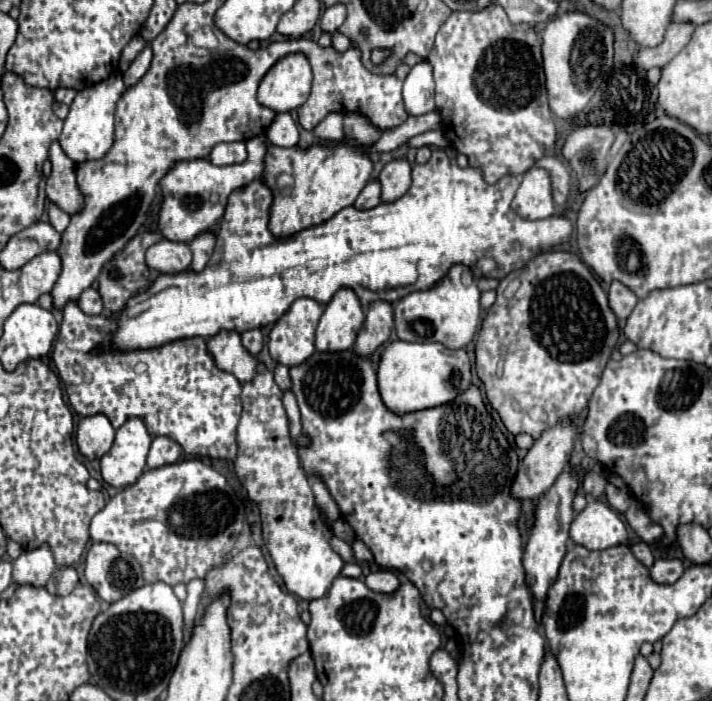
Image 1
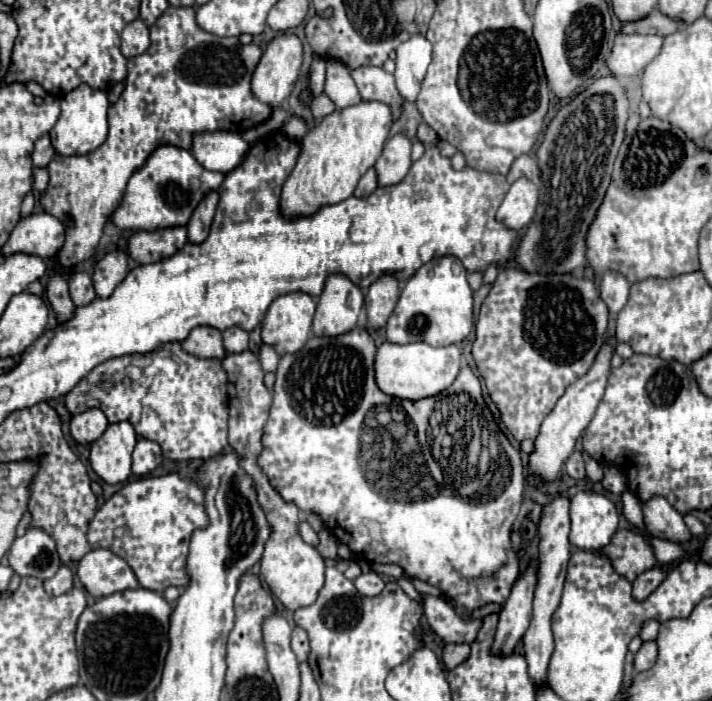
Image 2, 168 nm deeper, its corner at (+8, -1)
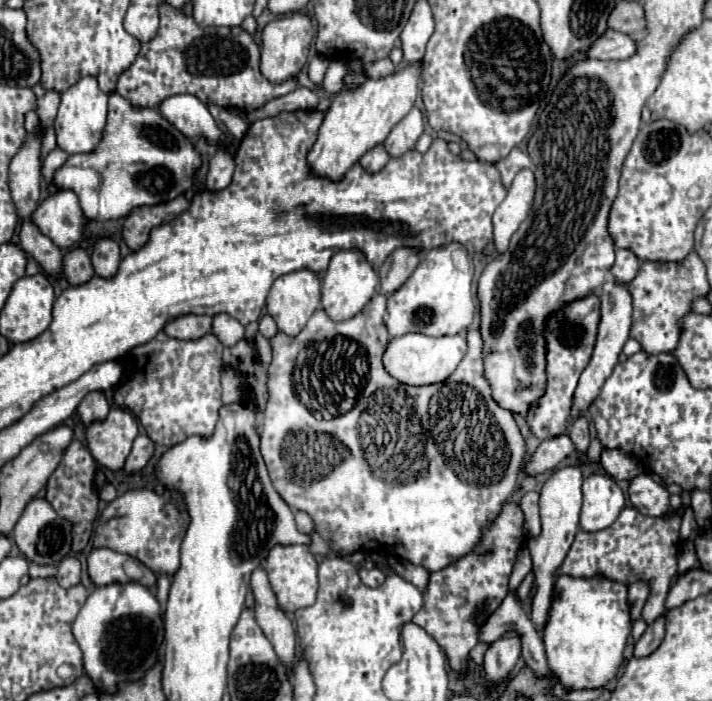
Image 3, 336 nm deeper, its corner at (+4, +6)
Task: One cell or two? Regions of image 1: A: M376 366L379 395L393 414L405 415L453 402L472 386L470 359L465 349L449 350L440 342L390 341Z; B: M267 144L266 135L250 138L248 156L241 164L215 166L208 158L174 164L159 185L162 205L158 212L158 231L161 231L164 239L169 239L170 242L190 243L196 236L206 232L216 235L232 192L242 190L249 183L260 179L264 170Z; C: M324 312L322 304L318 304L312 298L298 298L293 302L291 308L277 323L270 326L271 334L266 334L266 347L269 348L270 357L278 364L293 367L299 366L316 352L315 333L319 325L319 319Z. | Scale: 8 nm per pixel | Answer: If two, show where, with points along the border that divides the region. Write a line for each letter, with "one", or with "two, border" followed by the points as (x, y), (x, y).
A: one
B: one
C: one

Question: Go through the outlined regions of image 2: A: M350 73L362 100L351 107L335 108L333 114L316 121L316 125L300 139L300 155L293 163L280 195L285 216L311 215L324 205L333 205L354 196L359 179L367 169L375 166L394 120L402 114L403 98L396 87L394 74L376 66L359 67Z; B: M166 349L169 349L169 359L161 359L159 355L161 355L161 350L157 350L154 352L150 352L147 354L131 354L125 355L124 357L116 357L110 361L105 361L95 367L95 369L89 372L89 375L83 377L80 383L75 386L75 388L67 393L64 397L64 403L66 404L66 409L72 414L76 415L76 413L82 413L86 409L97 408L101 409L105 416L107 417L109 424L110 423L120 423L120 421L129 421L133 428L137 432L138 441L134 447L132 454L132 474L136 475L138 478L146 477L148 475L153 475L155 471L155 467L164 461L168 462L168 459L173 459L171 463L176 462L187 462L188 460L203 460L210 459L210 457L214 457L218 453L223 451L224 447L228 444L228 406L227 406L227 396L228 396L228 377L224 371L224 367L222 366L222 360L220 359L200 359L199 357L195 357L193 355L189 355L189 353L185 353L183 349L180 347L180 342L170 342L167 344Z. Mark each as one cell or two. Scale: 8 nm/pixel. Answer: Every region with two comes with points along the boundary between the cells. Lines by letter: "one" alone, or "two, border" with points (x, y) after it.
A: two, border (362, 100), (371, 101), (376, 99), (384, 102), (390, 108), (394, 119)
B: two, border (138, 438), (143, 437), (153, 440), (160, 448), (165, 460)

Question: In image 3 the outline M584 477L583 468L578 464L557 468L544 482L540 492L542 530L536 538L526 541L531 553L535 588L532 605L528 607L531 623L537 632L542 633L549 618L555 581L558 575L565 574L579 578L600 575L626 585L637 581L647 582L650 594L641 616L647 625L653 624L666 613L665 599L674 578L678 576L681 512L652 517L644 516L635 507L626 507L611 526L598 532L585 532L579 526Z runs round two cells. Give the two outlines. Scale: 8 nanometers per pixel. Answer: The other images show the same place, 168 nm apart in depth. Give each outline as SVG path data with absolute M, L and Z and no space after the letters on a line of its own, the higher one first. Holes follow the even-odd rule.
M569 465L556 469L552 476L544 482L540 492L540 526L542 530L536 538L528 538L532 559L532 574L534 574L535 596L532 605L528 607L531 623L537 632L542 633L549 618L549 610L554 597L557 570L565 561L577 534L580 530L580 510L582 507L583 468L580 465Z
M626 507L617 520L603 530L598 532L578 530L557 573L579 578L600 575L626 585L637 581L647 582L650 594L643 605L641 616L647 625L653 624L666 613L665 599L674 578L678 576L677 554L681 547L679 538L681 517L681 512L670 512L661 517L644 516L635 507Z

